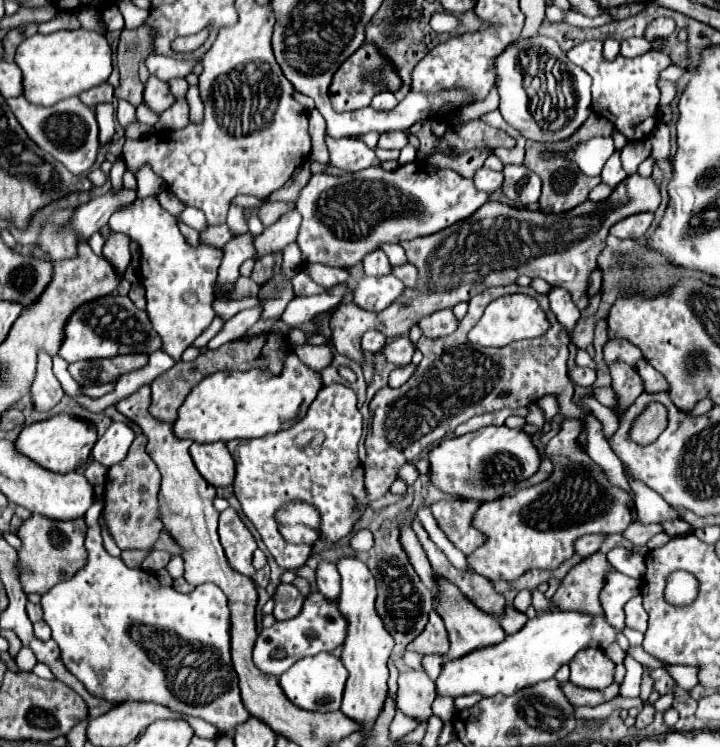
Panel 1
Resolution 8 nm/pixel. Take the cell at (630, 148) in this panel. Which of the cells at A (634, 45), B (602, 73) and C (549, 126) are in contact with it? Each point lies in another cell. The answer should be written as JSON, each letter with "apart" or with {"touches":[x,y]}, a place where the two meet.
{"A":"apart","B":{"touches":[638,140]},"C":"apart"}

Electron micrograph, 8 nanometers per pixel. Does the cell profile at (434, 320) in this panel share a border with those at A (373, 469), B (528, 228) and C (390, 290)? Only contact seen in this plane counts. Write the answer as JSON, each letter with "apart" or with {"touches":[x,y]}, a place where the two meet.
{"A":{"touches":[445,334]},"B":{"touches":[434,312]},"C":"apart"}

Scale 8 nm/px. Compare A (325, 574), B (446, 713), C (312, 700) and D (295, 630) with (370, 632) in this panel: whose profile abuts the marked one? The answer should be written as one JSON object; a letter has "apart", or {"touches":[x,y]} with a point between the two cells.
{"A":{"touches":[340,582]},"B":"apart","C":{"touches":[345,682]},"D":{"touches":[344,620]}}

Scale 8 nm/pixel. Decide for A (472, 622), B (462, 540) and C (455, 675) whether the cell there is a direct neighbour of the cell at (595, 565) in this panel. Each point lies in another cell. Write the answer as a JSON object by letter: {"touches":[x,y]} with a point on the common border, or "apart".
{"A":"apart","B":"apart","C":{"touches":[580,611]}}

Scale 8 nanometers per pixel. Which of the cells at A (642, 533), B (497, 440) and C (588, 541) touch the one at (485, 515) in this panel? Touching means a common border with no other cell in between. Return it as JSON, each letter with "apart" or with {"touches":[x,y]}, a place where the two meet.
{"A":{"touches":[628,525]},"B":{"touches":[498,498]},"C":{"touches":[584,535]}}

